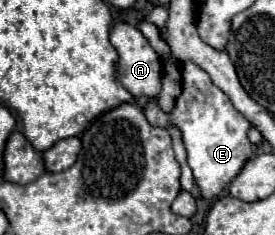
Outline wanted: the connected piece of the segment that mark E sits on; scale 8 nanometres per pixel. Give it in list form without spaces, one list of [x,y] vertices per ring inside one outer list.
[[[183,63],[181,77],[183,87],[181,95],[177,97],[175,111],[163,113],[157,103],[147,103],[145,117],[151,125],[167,127],[167,123],[171,121],[181,129],[187,147],[187,163],[193,169],[193,177],[203,197],[215,197],[241,171],[243,163],[253,153],[253,145],[247,139],[247,129],[251,127],[251,123],[231,105],[229,97],[225,97],[225,93],[211,83],[209,75],[201,67]]]

